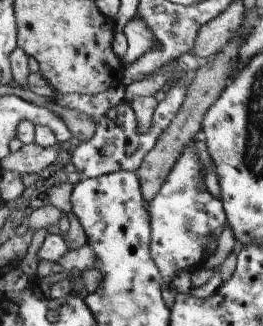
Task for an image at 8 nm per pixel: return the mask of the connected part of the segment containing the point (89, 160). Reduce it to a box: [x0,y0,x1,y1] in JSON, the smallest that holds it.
[71,80,188,179]

